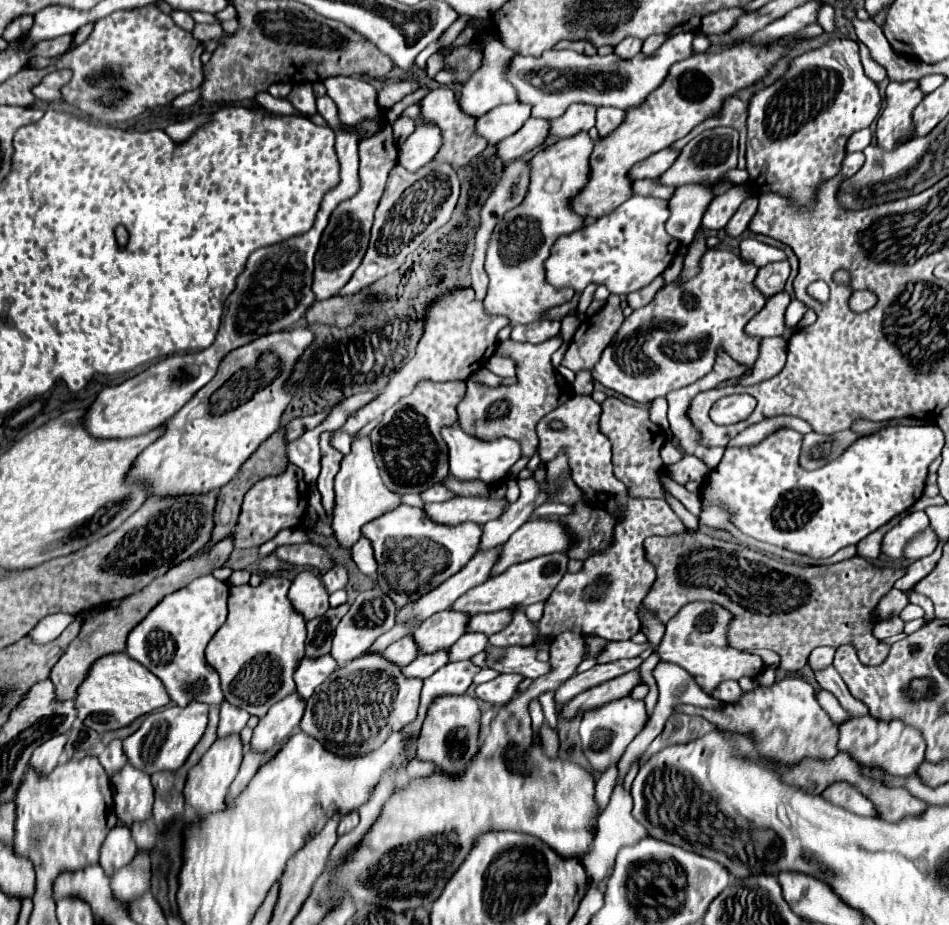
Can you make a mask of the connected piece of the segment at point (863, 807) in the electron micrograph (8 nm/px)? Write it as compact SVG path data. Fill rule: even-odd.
M837 782L837 784L829 786L823 792L823 798L829 800L831 804L835 804L835 806L851 810L851 812L855 812L859 816L869 816L869 818L877 816L875 806L863 794L859 794L853 786L849 786L845 782Z

